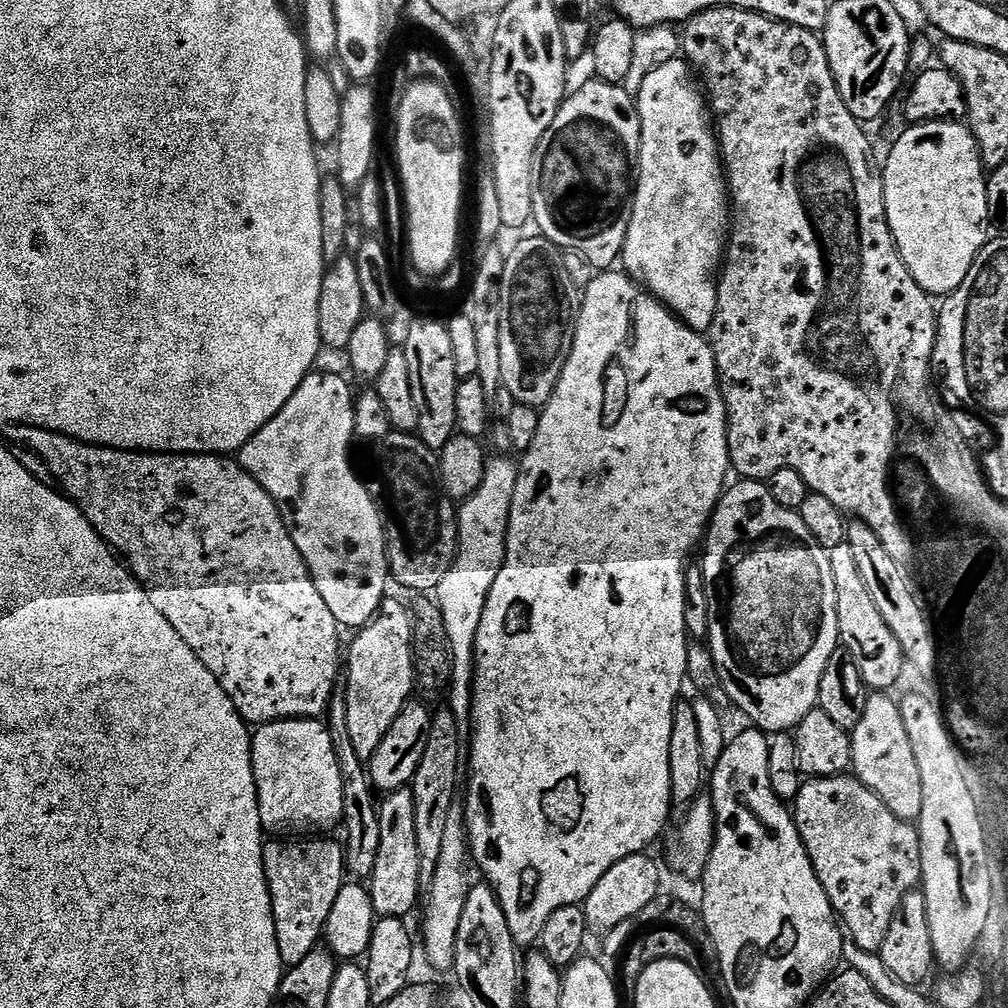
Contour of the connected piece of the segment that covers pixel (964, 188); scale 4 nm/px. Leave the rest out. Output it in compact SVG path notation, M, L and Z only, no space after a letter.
M935 120L905 129L893 142L882 171L886 218L902 262L910 270L914 282L918 282L918 286L922 286L922 290L933 297L943 298L962 286L966 274L970 274L970 266L974 266L976 255L984 249L984 227L990 224L986 202L986 169L980 161L976 139L963 123Z

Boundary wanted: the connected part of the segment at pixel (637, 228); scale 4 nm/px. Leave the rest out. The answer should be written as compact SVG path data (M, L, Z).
M680 58L648 74L636 101L640 118L640 159L622 268L644 291L664 303L687 328L704 334L714 322L717 273L722 268L726 237L730 232L730 193L714 120L694 79L693 69Z

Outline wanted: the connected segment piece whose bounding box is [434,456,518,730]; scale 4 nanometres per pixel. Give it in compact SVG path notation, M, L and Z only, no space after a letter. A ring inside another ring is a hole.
M504 456L491 457L482 474L482 486L470 499L458 508L456 530L458 547L456 557L442 582L436 587L434 599L440 605L446 622L448 649L452 651L452 678L450 707L461 730L472 723L472 677L476 655L478 622L482 622L482 610L486 610L486 598L498 570L504 565L510 506L514 502L514 486L518 482L518 464Z

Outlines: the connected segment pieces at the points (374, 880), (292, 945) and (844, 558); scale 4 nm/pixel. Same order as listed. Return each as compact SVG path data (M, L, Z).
M411 787L399 788L397 792L385 795L379 805L381 824L381 845L378 846L377 860L370 877L372 910L377 917L395 916L408 918L416 908L420 891L418 870L418 841L414 831L414 798Z
M272 838L264 845L264 873L274 910L278 954L288 968L298 966L321 943L338 890L346 883L345 845L332 838Z
M848 543L831 548L828 557L830 571L834 574L834 590L838 590L838 630L843 651L848 652L850 658L854 658L869 689L892 690L888 688L894 687L904 668L906 670L903 648L882 620L878 606L875 605L874 598L859 573L858 565L854 562Z

